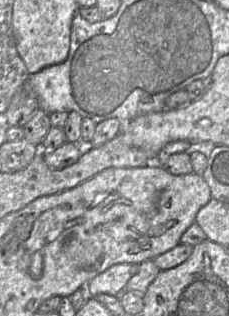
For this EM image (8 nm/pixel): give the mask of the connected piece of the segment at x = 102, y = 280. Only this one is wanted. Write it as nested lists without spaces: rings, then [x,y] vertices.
[[[119,263],[109,267],[88,282],[86,286],[88,296],[95,297],[98,294],[120,296],[126,290],[131,278],[130,269],[129,263]]]

